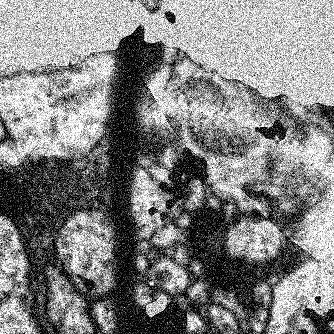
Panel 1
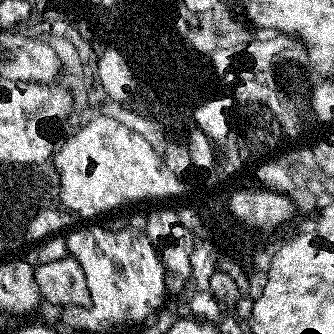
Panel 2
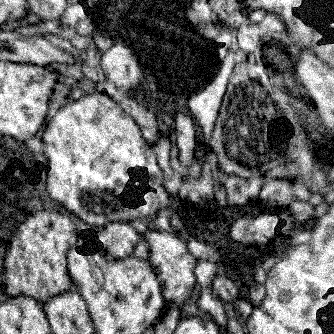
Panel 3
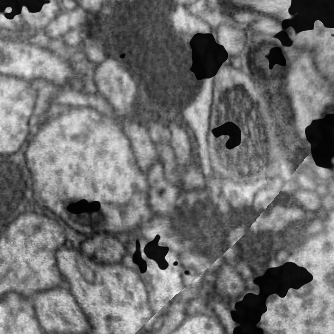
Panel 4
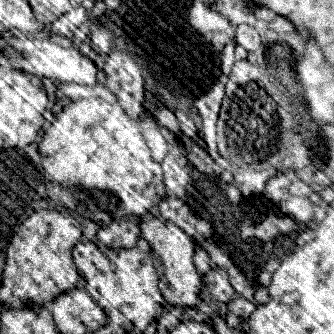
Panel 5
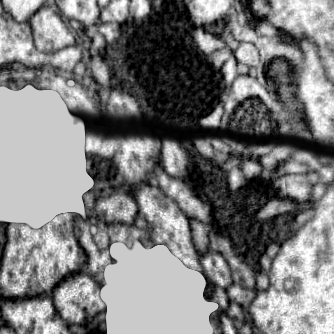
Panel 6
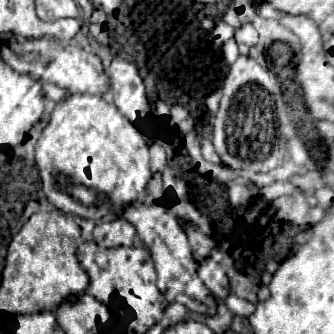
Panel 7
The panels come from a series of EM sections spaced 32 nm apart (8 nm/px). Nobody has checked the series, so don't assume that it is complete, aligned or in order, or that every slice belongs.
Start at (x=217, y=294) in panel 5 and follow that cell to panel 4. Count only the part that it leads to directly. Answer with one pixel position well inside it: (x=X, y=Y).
(x=229, y=282)

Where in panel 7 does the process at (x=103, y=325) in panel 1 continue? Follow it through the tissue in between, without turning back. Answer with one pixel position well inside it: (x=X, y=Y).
(x=82, y=317)

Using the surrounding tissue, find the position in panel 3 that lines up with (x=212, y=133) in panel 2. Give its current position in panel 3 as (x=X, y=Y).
(x=199, y=120)

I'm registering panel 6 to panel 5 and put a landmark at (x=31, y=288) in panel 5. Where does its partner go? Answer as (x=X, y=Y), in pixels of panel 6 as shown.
(x=31, y=271)

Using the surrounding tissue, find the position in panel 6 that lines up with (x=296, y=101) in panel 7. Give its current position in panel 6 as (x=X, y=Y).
(x=296, y=118)

